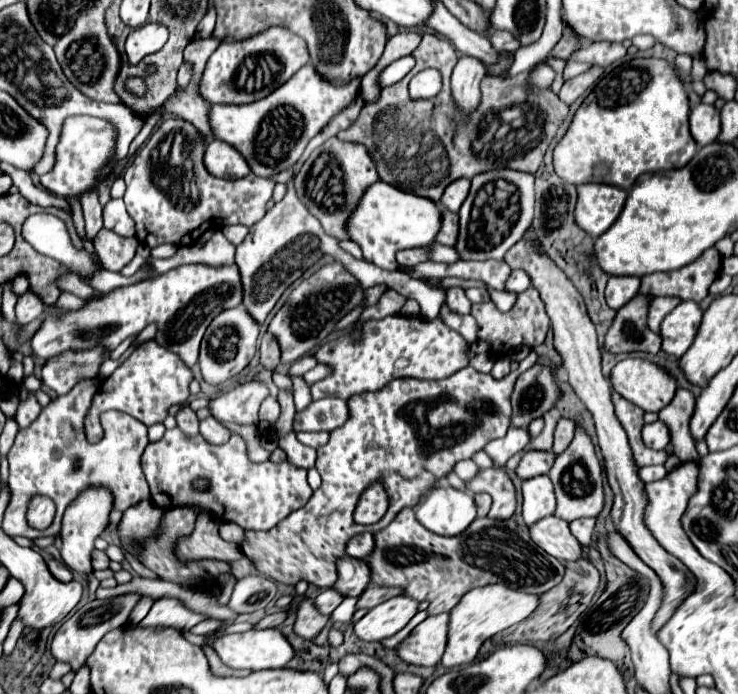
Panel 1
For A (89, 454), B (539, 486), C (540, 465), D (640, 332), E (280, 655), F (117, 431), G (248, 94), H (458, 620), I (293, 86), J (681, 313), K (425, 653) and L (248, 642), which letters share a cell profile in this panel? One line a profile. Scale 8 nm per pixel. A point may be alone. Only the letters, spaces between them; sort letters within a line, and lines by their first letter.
A F
B
C
D
E L
G
H
I
J
K

